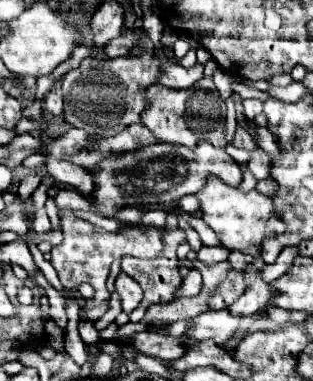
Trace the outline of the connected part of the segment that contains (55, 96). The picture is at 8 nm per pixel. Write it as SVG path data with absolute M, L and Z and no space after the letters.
M53 88L47 96L45 96L45 110L59 116L63 112L63 96L59 88Z

